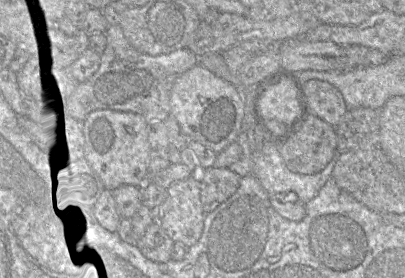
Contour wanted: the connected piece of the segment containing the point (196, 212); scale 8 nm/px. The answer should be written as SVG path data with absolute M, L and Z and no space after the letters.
M198 172L176 181L167 189L158 222L174 241L187 248L201 237L206 213L201 203L201 182Z

